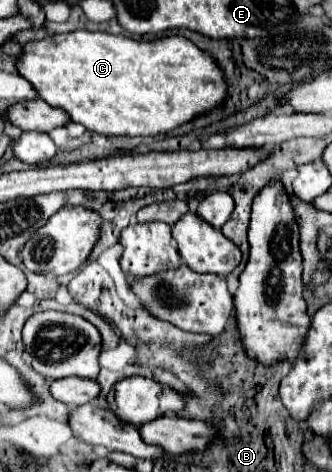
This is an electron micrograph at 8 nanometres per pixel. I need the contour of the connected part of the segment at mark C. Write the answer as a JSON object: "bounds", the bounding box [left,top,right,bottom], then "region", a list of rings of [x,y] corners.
{"bounds":[16,31,226,135],"region":[[[72,31],[60,33],[52,39],[30,41],[22,47],[16,59],[18,73],[30,81],[40,99],[52,107],[64,109],[72,121],[82,123],[90,133],[100,135],[160,135],[194,119],[196,115],[216,107],[226,93],[224,73],[214,59],[200,51],[190,39],[170,35],[154,41],[138,41],[126,35],[112,35],[102,31]]]}

